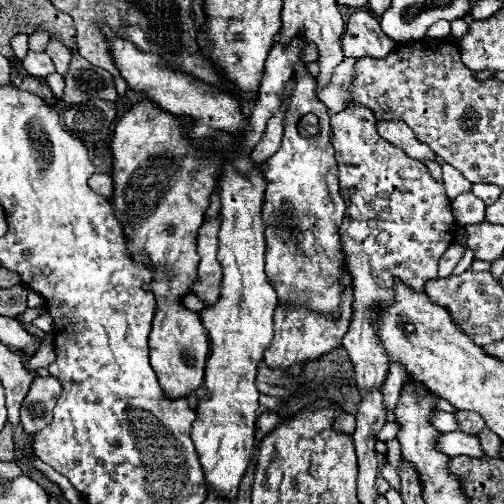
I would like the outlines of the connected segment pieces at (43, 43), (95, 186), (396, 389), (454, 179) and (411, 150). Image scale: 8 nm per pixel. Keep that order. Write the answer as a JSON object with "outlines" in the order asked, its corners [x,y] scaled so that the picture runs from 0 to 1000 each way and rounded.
{"outlines":[[[[71,62],[60,69],[60,101],[91,101],[95,93],[95,81],[99,81],[99,69],[91,62]]],[[[187,343],[179,355],[175,355],[175,367],[183,379],[198,383],[202,391],[210,395],[222,395],[226,391],[226,375],[222,375],[222,351],[218,347],[202,347],[202,343]]],[[[774,716],[774,736],[762,760],[762,800],[766,800],[766,815],[778,815],[786,808],[786,792],[794,788],[794,776],[802,768],[802,756],[810,752],[810,740],[802,740],[802,732],[790,732],[790,724],[782,724]]],[[[877,323],[877,355],[881,355],[885,383],[893,395],[901,395],[905,387],[913,387],[917,379],[929,379],[937,371],[937,363],[929,355],[921,355],[921,347],[889,323]]],[[[754,240],[750,244],[750,268],[758,276],[766,276],[770,284],[794,292],[806,300],[810,312],[829,315],[829,319],[845,319],[845,315],[865,315],[865,308],[857,304],[857,296],[841,284],[833,284],[817,256],[802,244],[802,240]]]]}

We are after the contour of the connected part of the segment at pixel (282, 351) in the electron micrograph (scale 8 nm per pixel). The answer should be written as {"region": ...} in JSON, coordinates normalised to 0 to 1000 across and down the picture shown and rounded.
{"region":[[[683,577],[683,597],[675,605],[675,633],[663,637],[651,625],[631,625],[619,621],[615,613],[567,613],[567,605],[552,605],[544,621],[544,673],[536,688],[524,700],[524,716],[536,732],[575,732],[583,724],[635,712],[639,704],[655,700],[659,692],[679,685],[683,661],[690,657],[694,645],[694,625],[698,625],[698,581]]]}

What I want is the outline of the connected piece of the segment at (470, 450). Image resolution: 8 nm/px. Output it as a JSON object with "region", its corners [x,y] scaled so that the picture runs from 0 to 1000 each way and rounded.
{"region":[[[897,855],[897,859],[873,859],[865,871],[865,887],[885,899],[889,907],[905,903],[929,903],[929,907],[960,907],[960,895],[952,887],[948,867],[917,859],[917,855]]]}

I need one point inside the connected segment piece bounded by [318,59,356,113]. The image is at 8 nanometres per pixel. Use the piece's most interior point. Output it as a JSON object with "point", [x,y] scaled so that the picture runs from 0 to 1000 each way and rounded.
{"point":[667,187]}

